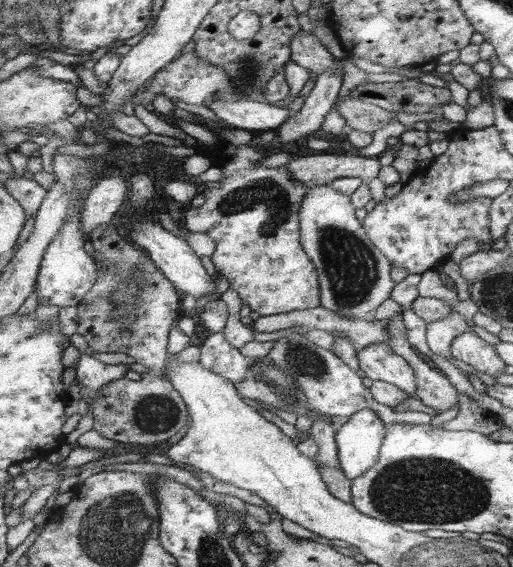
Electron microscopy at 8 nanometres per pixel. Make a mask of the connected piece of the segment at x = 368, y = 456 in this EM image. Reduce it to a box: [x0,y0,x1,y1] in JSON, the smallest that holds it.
[336,409,388,480]

